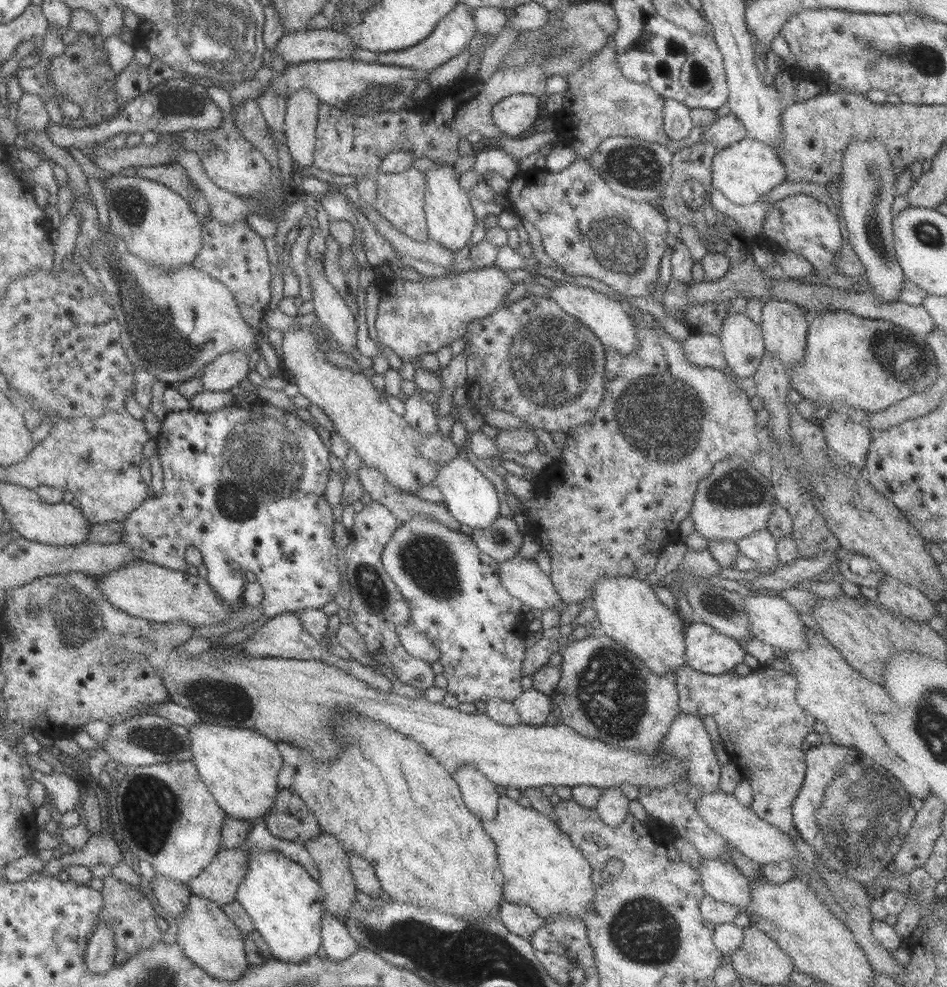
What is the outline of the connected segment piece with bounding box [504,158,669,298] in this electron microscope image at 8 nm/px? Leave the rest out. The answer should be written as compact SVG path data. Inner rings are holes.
M578 158L556 173L534 167L526 173L520 172L510 182L504 198L505 208L512 210L522 221L528 220L539 230L544 252L564 274L594 278L628 298L644 298L655 292L660 276L660 263L668 248L665 238L669 234L668 218L655 203L616 194L596 167L592 166L590 158Z

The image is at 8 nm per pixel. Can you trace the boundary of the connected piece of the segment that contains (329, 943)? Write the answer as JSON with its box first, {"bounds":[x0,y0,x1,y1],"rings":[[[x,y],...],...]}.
{"bounds":[321,908,360,961],"rings":[[[327,908],[321,918],[321,936],[322,948],[328,959],[344,961],[360,950],[358,943],[350,937],[345,924]]]}

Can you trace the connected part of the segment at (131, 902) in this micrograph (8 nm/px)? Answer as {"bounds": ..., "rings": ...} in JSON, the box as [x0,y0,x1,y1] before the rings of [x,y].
{"bounds":[98,874,163,956],"rings":[[[109,874],[103,880],[103,888],[100,892],[104,899],[104,906],[98,913],[99,923],[111,926],[115,930],[116,949],[123,950],[128,956],[132,956],[162,941],[163,932],[158,929],[158,924],[154,919],[156,914],[154,908],[140,886],[127,884]]]}

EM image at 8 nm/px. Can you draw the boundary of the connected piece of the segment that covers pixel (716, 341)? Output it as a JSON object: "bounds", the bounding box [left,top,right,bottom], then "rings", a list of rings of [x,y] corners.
{"bounds":[683,332,729,371],"rings":[[[695,332],[685,338],[683,349],[687,359],[696,366],[721,371],[729,369],[719,334]]]}

